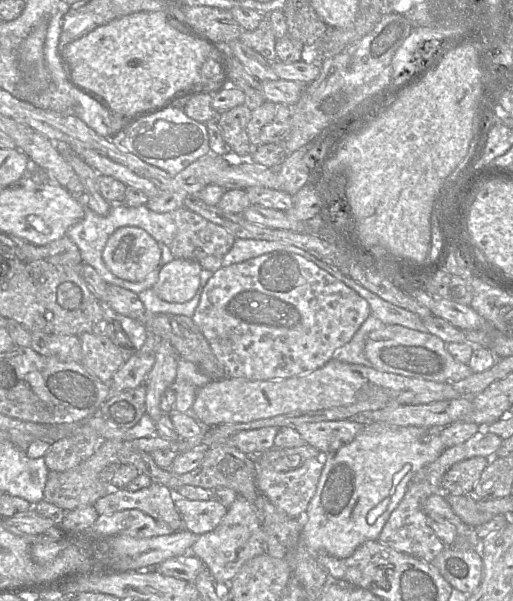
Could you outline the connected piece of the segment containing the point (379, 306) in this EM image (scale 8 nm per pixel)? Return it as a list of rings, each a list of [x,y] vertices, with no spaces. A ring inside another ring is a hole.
[[[332,268],[331,272],[325,269],[324,271],[365,299],[370,307],[371,314],[382,321],[384,325],[401,325],[412,330],[427,332],[422,319],[418,315],[386,302],[339,271]]]

